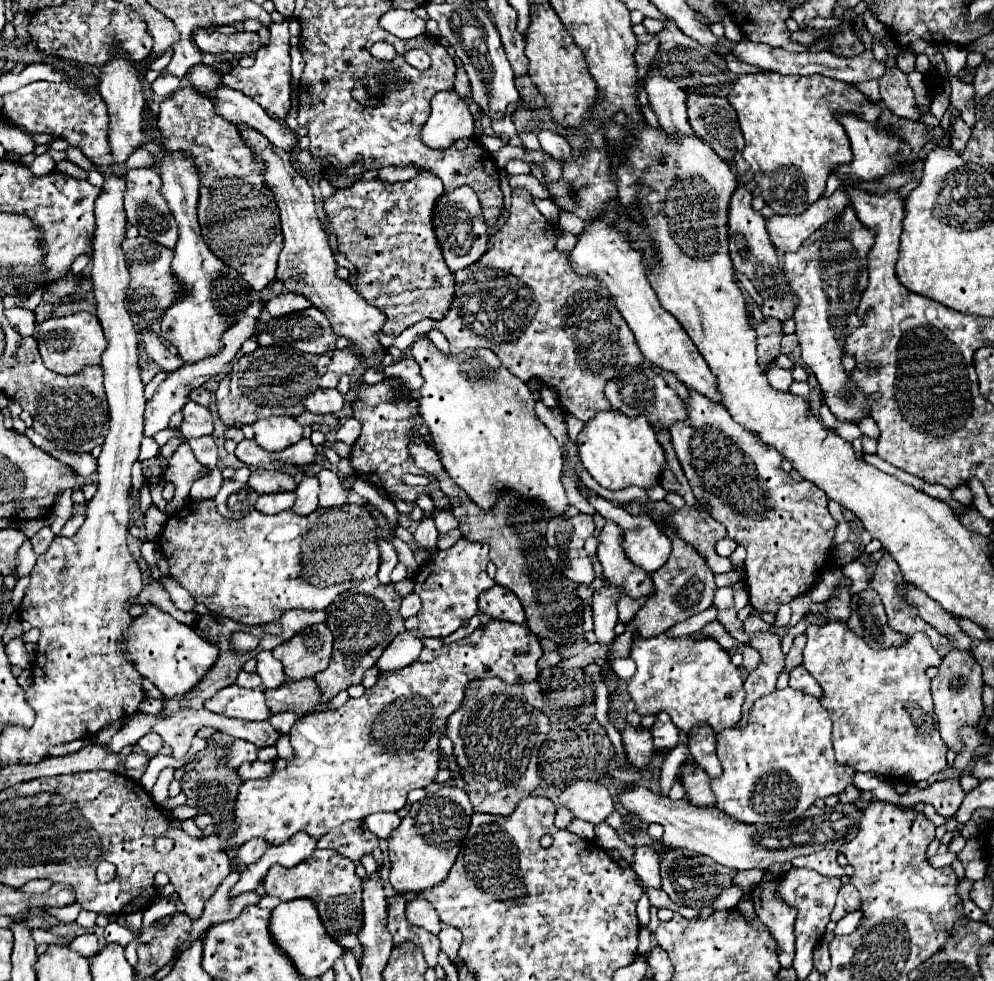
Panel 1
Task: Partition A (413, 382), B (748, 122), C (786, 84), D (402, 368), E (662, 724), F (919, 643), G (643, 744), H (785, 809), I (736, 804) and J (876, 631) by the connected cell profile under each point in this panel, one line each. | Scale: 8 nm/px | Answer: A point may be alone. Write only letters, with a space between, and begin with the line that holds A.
A D
B C
E
F
G
H I
J

